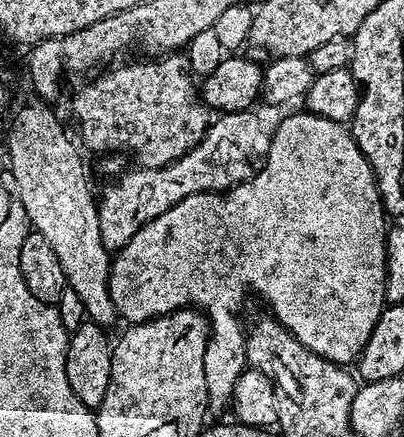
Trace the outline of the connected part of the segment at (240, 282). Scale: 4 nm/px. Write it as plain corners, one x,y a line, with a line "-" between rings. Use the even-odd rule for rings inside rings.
299,110
299,112
292,113
291,116
284,117
283,120
279,122
278,129
276,127
273,129
270,137
270,151
266,153
264,163
257,169
256,174
251,176
250,179
245,180
242,184
237,184
237,186
230,189
229,192
223,192
221,194
216,192
201,192
200,194
192,194
188,198
184,198
184,202
176,202
176,206
172,206
172,210
164,210
164,214
160,214
160,218
156,218
152,222
145,224
139,232
134,235
132,240
124,245
122,250
113,257
110,265
110,293
112,294
115,313
117,313
121,319
123,316
123,318
126,319
126,322
129,322
130,324
142,324
145,320
154,320
158,316
166,316
170,312
177,311
178,308
191,307
201,310
210,325
210,341
206,347
206,382
228,382
228,380
224,380
226,372
245,372
248,367
246,362
246,332
243,331
243,329
238,329
238,307
241,306
242,299
246,296
246,291
251,288
251,290
254,291
255,294
271,308
267,309
269,309
271,313
276,314
277,320
279,320
280,323
282,323
282,325
287,328
287,330
290,331
301,344
308,346
308,350
312,350
318,356
323,356
326,360
331,360
333,364
337,364
339,366
353,365
355,361
357,361
359,354
364,350
364,346
368,342
368,338
372,334
372,330
380,318
383,307
387,303
386,234
388,231
388,223
386,224
386,220
388,221
388,216
383,209
382,198
378,195
378,183
374,181
374,172
370,169
370,163
368,163
364,158
364,154
360,150
360,146
356,146
353,131
351,131
351,129
345,124
337,124
328,118
320,118
311,112

